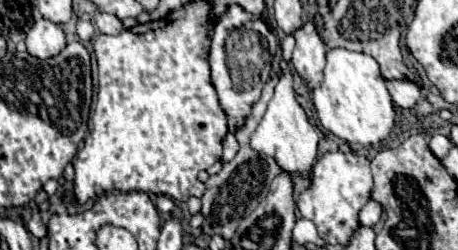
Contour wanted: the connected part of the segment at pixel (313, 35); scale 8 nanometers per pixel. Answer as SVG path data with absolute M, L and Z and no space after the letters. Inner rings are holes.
M308 17L302 23L302 27L298 27L292 35L296 39L296 47L292 53L292 65L304 77L306 85L314 89L322 83L322 69L326 65L324 63L326 45L322 41L318 25L312 17Z

